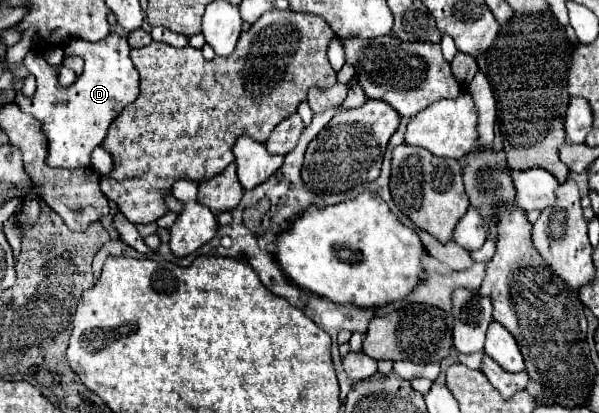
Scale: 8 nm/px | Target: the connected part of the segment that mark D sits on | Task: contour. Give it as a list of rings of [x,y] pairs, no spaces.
[[[109,34],[97,44],[89,44],[81,39],[72,39],[63,51],[64,57],[81,56],[85,58],[83,74],[71,84],[61,86],[59,74],[49,66],[39,52],[29,50],[25,56],[25,68],[37,78],[37,92],[33,98],[17,94],[17,106],[33,118],[41,120],[43,130],[49,140],[47,164],[61,168],[89,166],[89,156],[107,136],[111,122],[123,112],[123,108],[137,100],[139,96],[139,74],[129,58],[129,44],[125,36]]]

